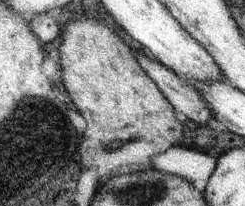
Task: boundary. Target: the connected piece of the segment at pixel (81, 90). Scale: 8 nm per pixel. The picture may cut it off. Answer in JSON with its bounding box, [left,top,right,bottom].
[58,16,188,186]

